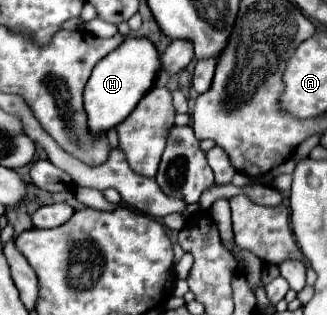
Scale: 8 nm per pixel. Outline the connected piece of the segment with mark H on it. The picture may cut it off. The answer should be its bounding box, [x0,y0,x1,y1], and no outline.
[85,36,161,130]

